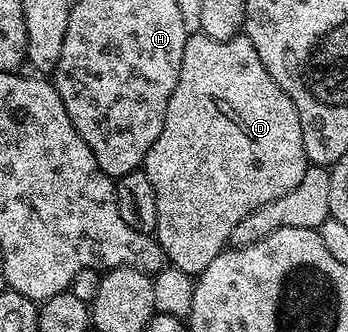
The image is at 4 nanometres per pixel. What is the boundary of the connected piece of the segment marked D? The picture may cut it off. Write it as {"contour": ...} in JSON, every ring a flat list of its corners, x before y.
{"contour":[[192,33,185,43,185,55,181,55,181,75,177,79,177,87,173,87,173,95,169,95,169,107,165,111,165,123,161,127,161,135,149,147,147,158,143,160,141,166,144,173,149,175,149,183,153,183,153,195,157,195,157,223,153,234,161,248,163,248,164,258,174,268,185,271,192,275,198,275,217,259,217,255,228,248,233,227,249,215,249,211,257,211,264,203,269,203,272,199,278,199,280,195,286,195,293,191,297,183,301,183,301,175,305,175,309,162,305,155,305,143,301,135,301,119,297,115,297,107,293,107,293,99,281,91,281,87,265,71,265,63,261,63,261,55,257,55,257,47,246,35,230,37,227,41,221,39,209,39,209,35,204,33]]}

